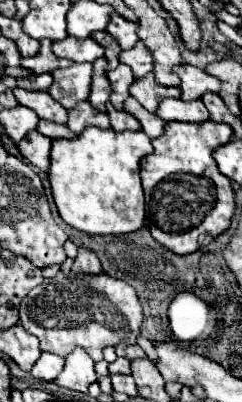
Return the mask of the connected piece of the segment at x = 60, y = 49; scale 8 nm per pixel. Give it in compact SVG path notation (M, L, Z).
M71 36L61 42L53 42L51 50L57 54L57 58L67 58L71 62L95 62L105 54L105 50L95 40L79 40Z

